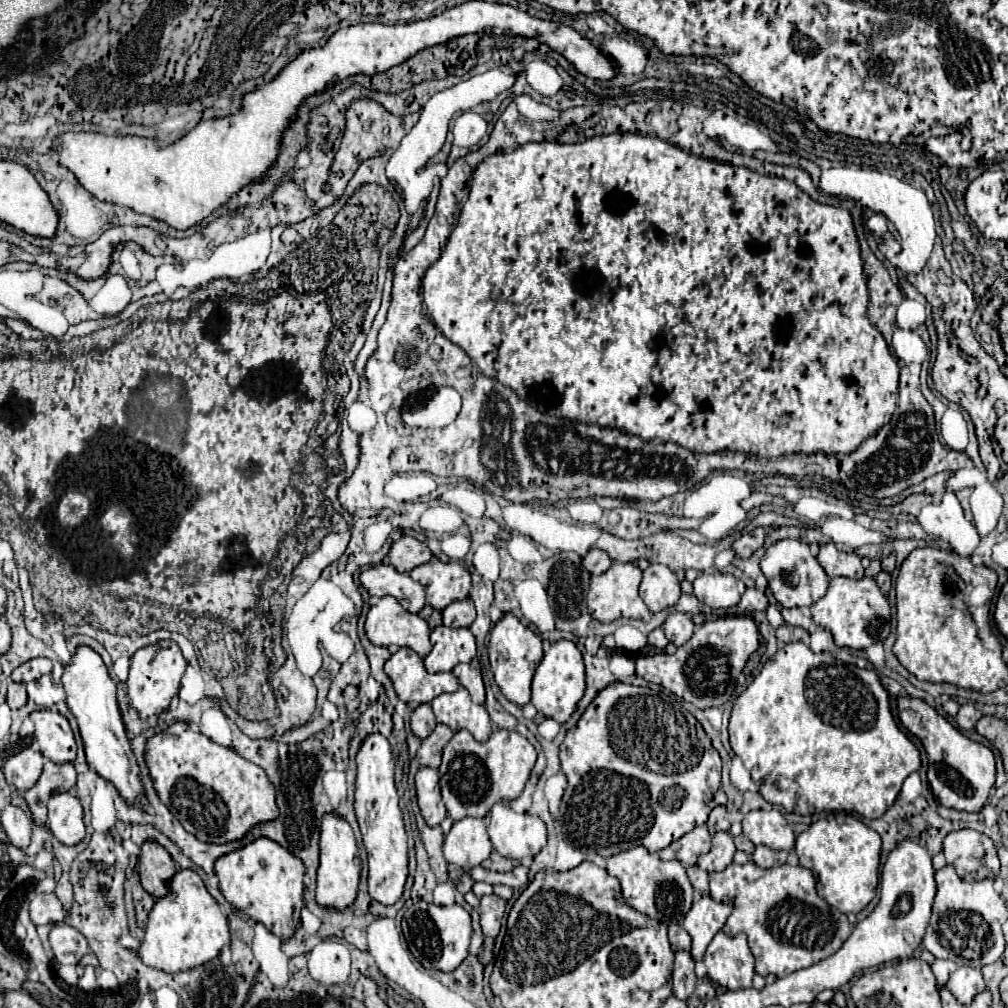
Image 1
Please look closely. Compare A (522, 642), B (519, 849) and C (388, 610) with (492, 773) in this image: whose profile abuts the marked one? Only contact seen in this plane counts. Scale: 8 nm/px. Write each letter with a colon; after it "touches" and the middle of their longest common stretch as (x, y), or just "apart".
A: apart
B: touches (495, 803)
C: apart

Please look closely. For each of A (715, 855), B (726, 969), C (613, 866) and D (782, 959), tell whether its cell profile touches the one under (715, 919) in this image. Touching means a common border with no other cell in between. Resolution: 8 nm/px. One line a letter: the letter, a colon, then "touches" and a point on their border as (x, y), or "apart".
A: apart
B: touches (709, 943)
C: touches (689, 908)
D: touches (723, 901)

